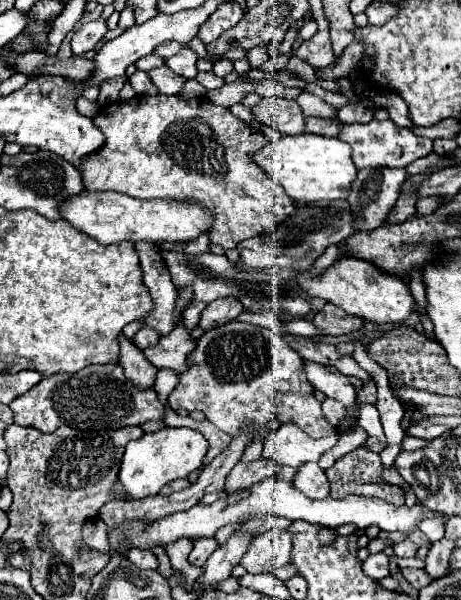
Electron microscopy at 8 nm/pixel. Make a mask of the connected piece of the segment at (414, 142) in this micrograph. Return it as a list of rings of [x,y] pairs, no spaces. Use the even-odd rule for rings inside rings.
[[[373,120],[369,124],[343,124],[343,130],[339,132],[339,140],[347,142],[351,146],[351,156],[357,166],[357,170],[363,168],[405,168],[417,158],[423,158],[431,154],[433,142],[423,136],[415,136],[409,128],[399,128],[393,124],[393,120]]]

